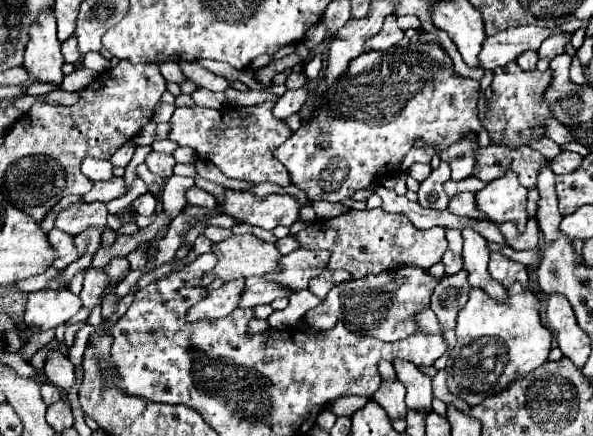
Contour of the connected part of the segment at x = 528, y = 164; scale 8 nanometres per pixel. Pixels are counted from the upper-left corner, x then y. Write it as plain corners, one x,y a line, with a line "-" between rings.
490,144
475,151
473,175
489,183
511,169
527,189
535,189
535,175
539,175
539,167
543,167
543,163
547,163
547,159
531,147
521,147
517,151

